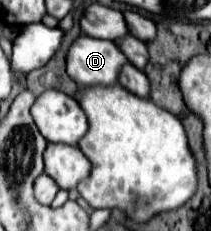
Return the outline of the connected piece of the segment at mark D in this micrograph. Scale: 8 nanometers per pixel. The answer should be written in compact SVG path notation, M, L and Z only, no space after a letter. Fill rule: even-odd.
M81 35L67 53L67 73L79 87L117 85L127 57L113 41Z

